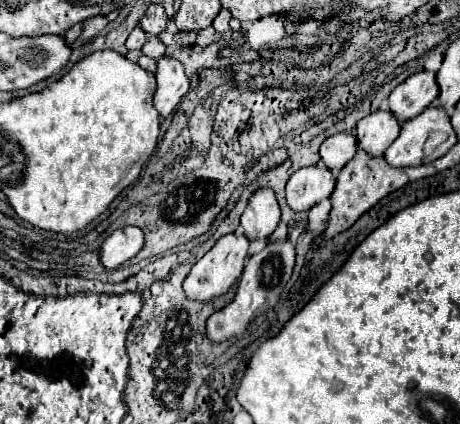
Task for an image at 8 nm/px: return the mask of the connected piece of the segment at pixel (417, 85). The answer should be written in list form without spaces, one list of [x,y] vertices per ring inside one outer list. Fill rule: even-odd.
[[[419,72],[409,76],[403,84],[399,84],[387,98],[387,108],[399,120],[399,124],[419,116],[429,104],[437,98],[437,82],[435,72]]]

